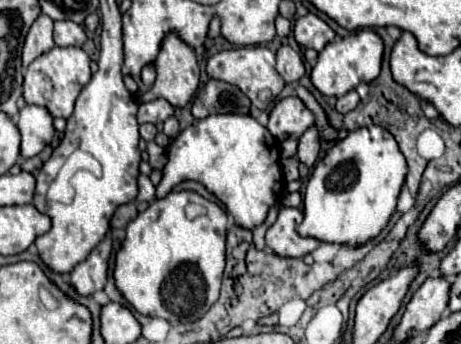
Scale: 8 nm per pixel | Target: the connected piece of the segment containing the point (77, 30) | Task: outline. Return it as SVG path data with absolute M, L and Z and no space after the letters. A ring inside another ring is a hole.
M62 20L54 22L54 42L56 46L82 46L86 42L86 32L80 24Z

